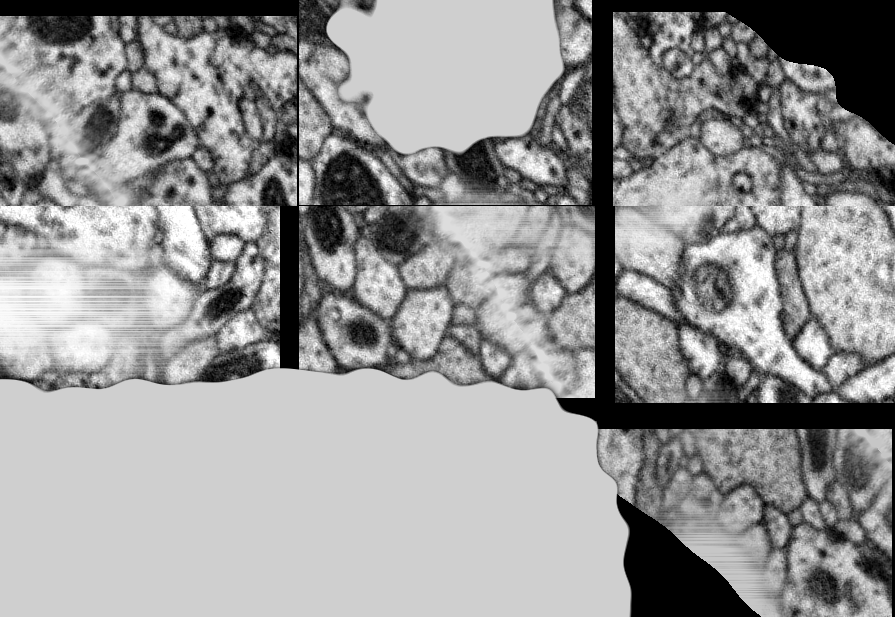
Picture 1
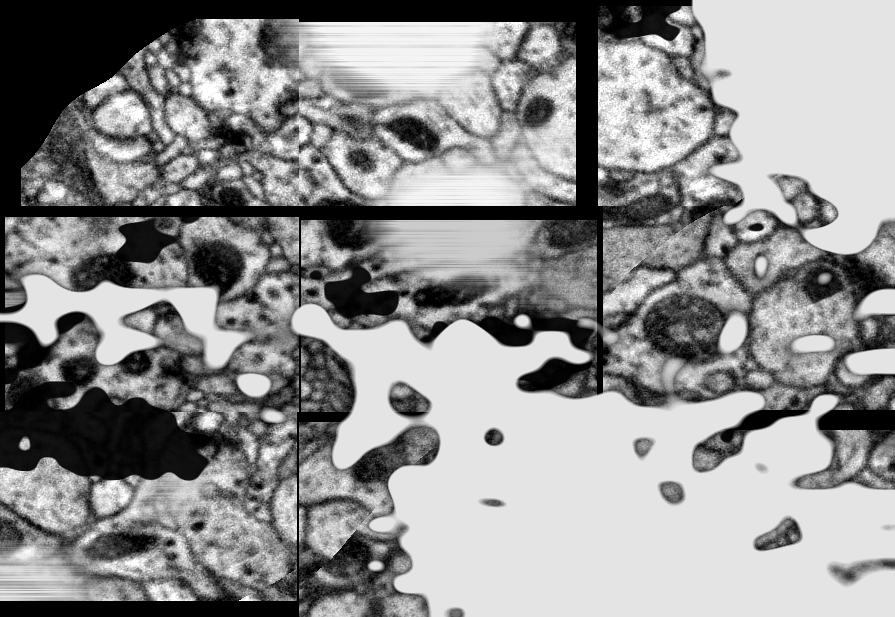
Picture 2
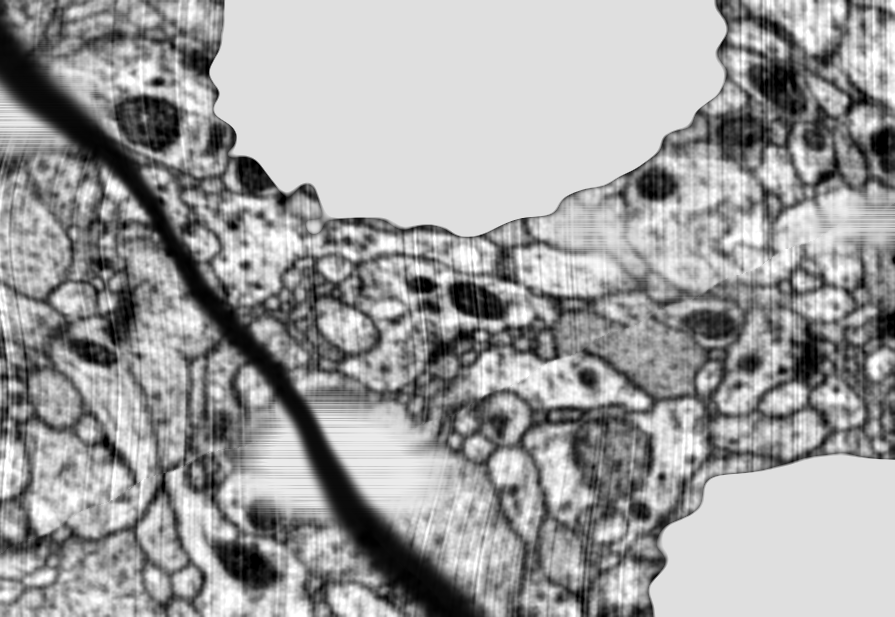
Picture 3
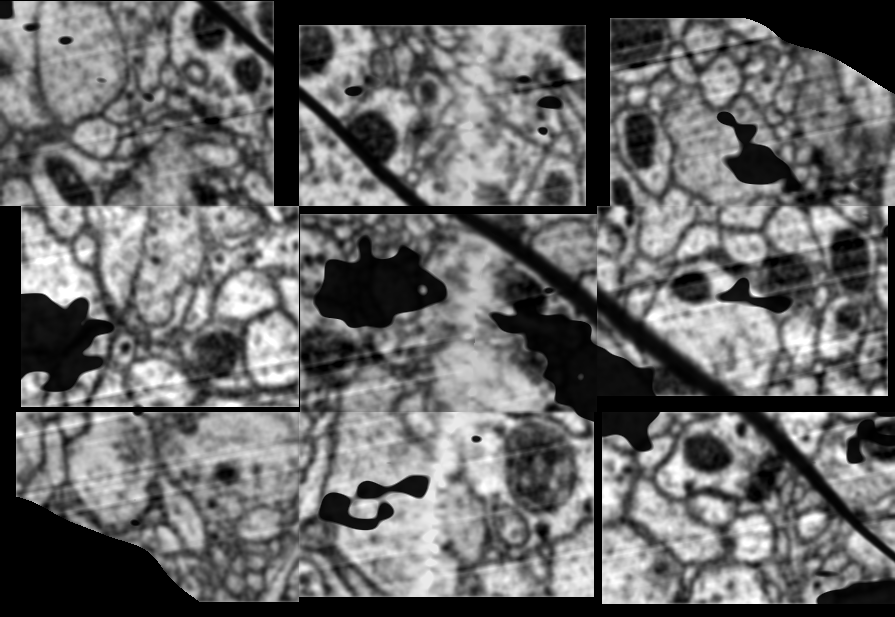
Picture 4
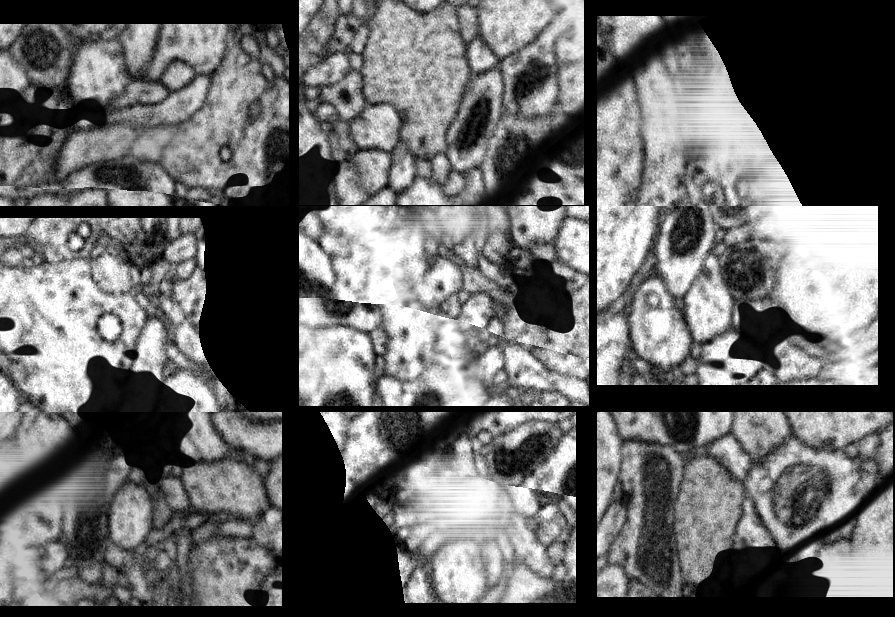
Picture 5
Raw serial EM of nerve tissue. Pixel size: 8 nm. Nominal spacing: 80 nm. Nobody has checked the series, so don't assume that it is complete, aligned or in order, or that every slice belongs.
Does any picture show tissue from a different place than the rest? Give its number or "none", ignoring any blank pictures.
none

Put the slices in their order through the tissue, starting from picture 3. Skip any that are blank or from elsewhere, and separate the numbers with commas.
3, 4, 2, 5, 1

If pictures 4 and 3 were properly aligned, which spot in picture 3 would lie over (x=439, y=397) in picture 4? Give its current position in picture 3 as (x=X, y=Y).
(x=440, y=405)

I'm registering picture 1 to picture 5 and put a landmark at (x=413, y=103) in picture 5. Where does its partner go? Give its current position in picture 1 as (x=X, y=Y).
(x=759, y=472)

